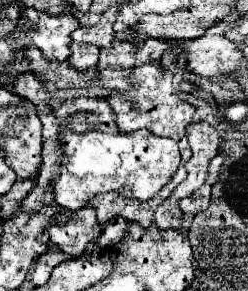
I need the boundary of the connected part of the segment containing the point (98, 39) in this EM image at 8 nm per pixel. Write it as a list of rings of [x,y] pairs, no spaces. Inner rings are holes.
[[[99,21],[97,25],[91,27],[79,27],[71,33],[73,41],[83,41],[83,43],[91,43],[95,47],[109,47],[113,41],[113,27],[111,23],[103,23]]]

